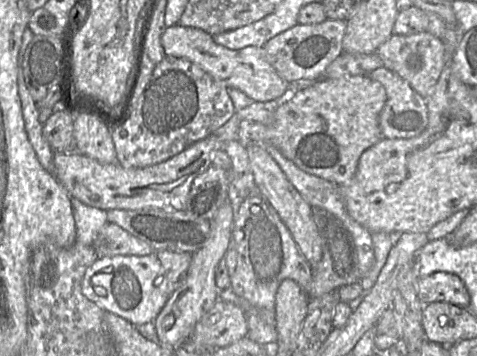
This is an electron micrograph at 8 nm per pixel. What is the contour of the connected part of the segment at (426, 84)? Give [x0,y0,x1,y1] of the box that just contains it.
[375,31,447,97]

